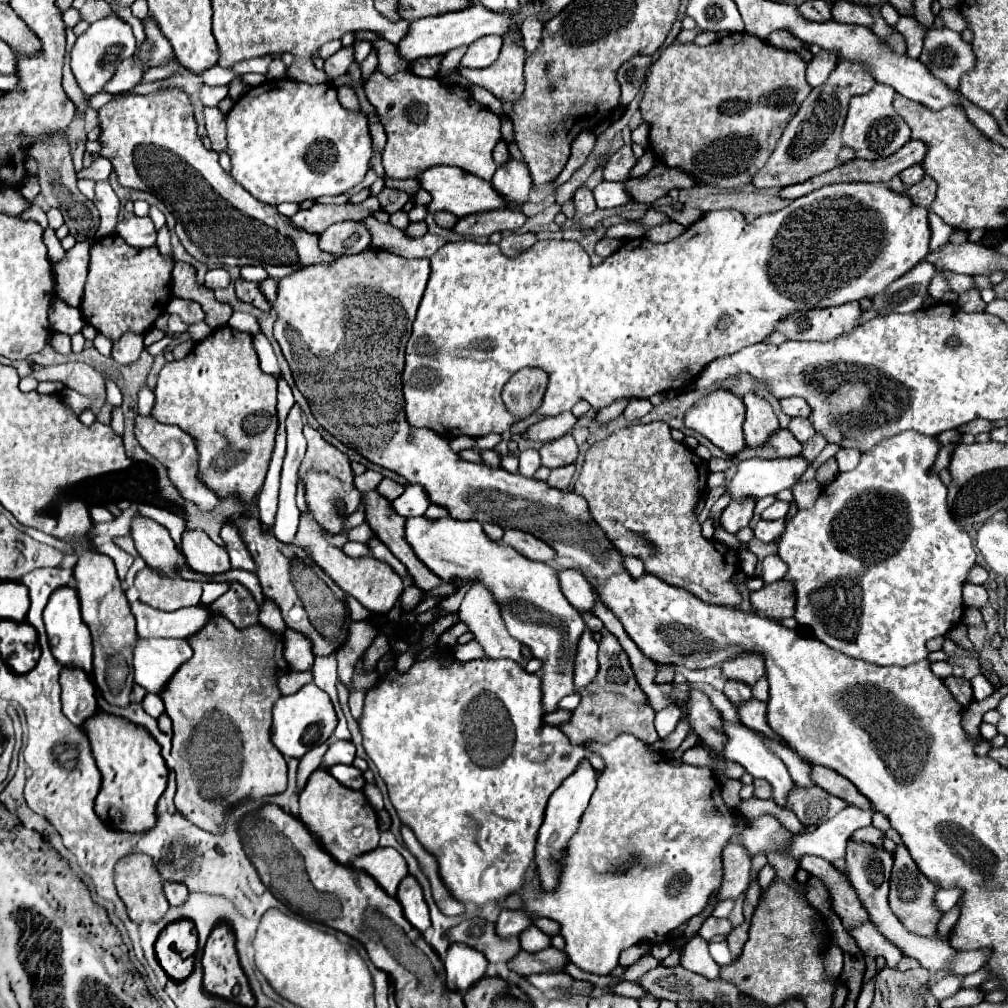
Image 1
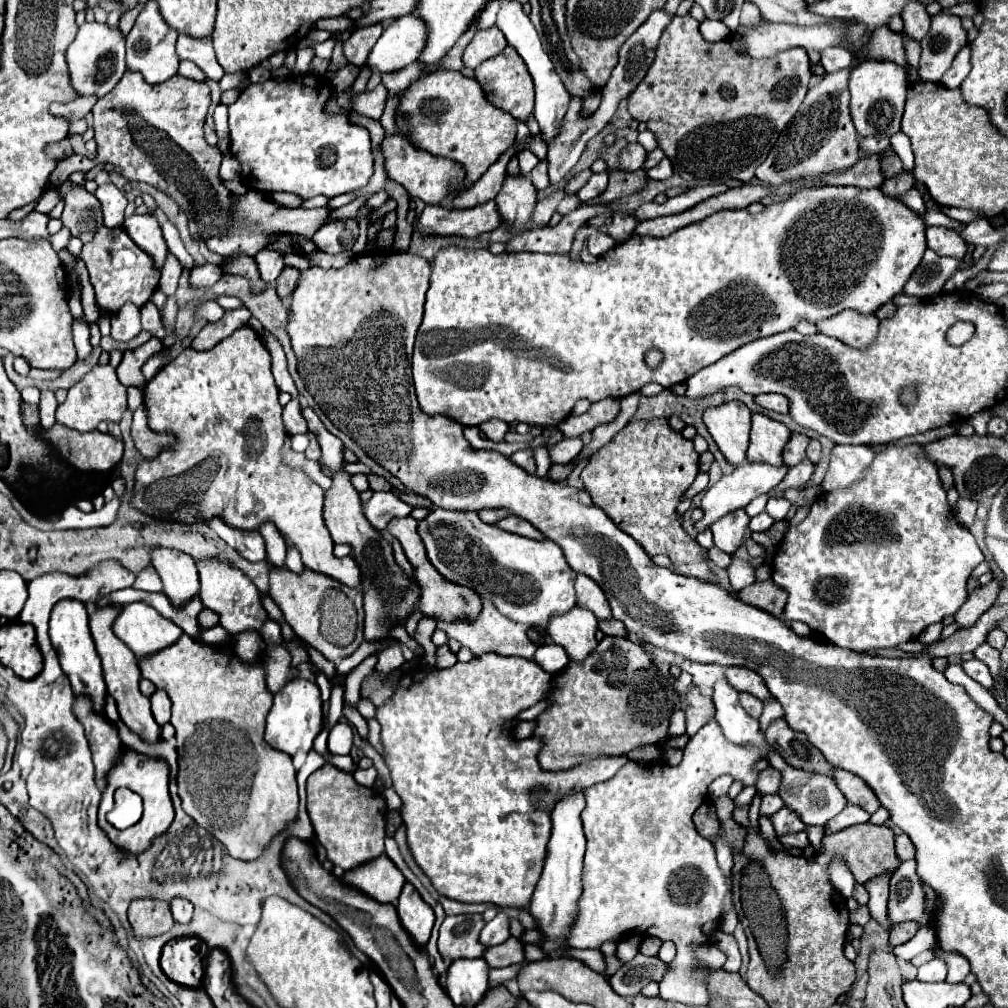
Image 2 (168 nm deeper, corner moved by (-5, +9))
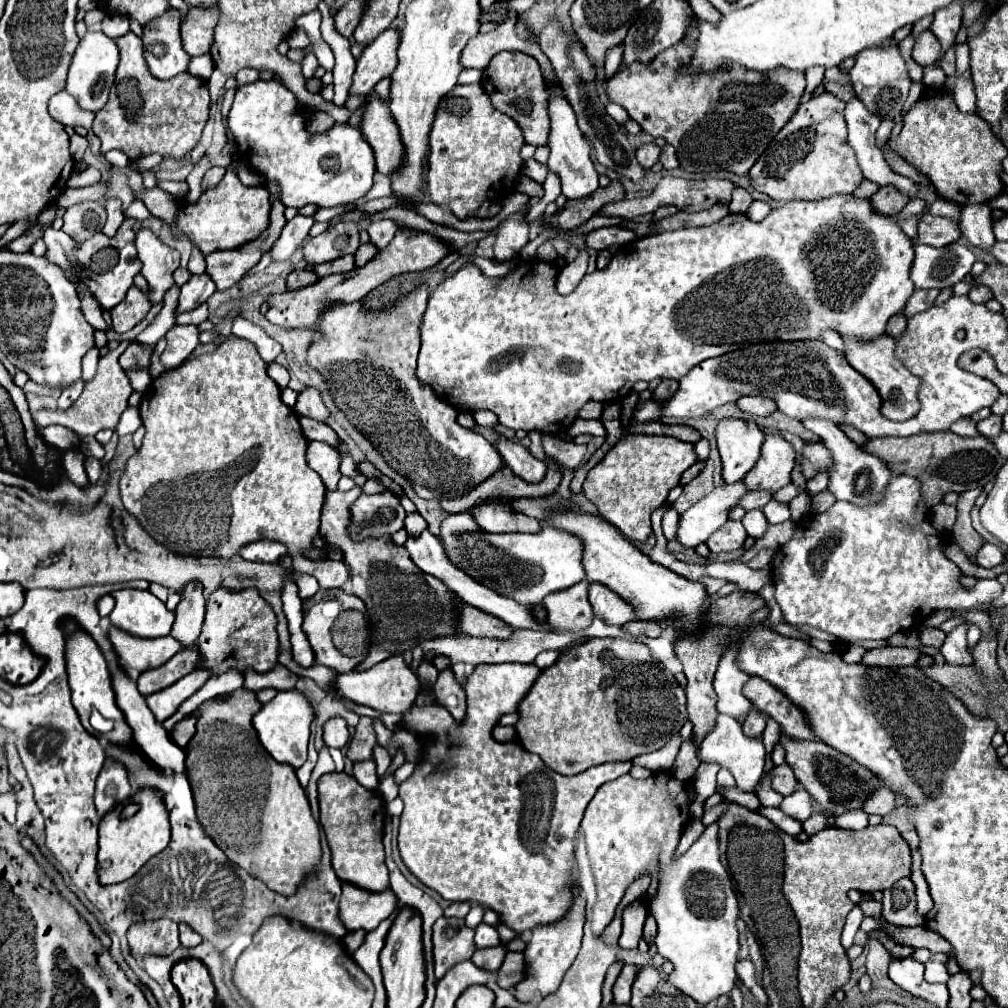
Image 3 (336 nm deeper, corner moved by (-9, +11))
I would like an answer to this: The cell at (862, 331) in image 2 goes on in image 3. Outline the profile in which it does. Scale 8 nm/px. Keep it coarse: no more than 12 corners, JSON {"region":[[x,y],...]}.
{"region":[[895,339],[845,341],[847,363],[883,399],[881,415],[919,411],[919,379],[895,357]]}

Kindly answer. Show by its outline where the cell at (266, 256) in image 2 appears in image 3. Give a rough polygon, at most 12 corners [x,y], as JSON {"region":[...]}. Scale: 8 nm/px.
{"region":[[313,217],[287,221],[271,249],[273,259],[289,259],[301,247]]}

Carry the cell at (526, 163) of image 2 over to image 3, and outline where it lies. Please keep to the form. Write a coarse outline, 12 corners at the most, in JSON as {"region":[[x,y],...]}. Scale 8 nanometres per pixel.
{"region":[[535,159],[525,161],[523,175],[537,183],[547,179],[547,167]]}

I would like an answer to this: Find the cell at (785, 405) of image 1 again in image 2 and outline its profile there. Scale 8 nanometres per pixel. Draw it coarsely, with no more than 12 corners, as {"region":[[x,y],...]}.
{"region":[[757,395],[755,401],[777,413],[789,411],[783,395]]}

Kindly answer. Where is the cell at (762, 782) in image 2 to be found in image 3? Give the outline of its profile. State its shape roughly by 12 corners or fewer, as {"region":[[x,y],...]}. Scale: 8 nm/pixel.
{"region":[[787,763],[773,769],[773,789],[791,795],[799,783]]}

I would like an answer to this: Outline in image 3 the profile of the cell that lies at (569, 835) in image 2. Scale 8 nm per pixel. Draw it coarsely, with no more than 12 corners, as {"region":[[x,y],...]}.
{"region":[[585,903],[531,931],[517,1001],[557,991],[581,949]]}

